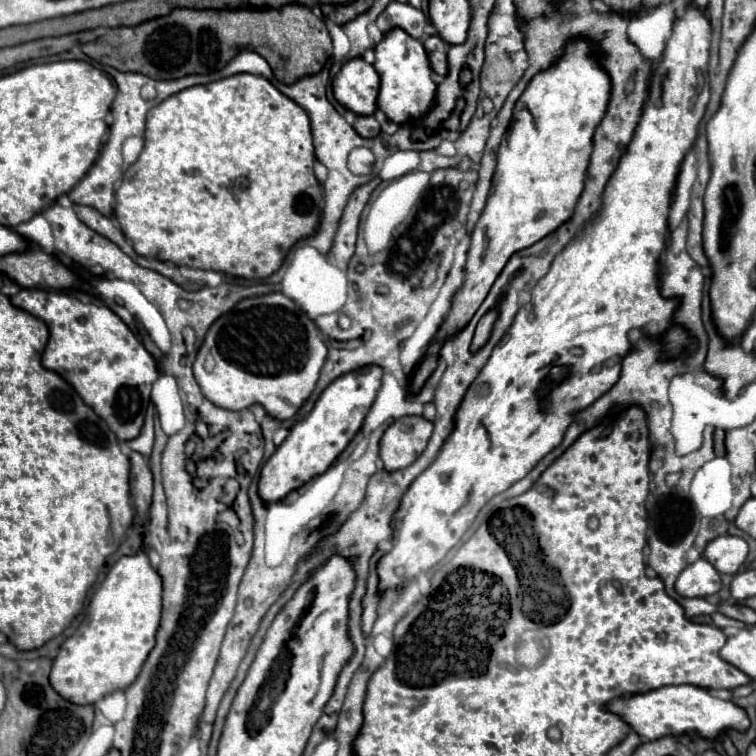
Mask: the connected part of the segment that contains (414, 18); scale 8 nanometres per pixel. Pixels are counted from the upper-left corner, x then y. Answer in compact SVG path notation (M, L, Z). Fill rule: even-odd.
M391 2L377 18L377 26L381 32L389 32L391 28L403 28L413 38L421 38L425 34L425 24L427 16L411 4L403 2Z

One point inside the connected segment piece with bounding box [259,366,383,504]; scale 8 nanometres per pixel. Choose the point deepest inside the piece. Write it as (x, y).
(313, 444)

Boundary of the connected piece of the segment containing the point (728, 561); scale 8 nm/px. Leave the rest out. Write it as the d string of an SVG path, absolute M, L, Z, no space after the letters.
M719 536L711 540L705 548L705 558L721 572L721 574L735 574L739 566L745 562L749 552L749 546L739 536Z

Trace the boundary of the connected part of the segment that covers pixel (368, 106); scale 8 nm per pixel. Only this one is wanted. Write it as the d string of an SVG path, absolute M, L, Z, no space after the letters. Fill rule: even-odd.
M363 58L347 60L333 78L333 94L339 104L359 116L371 116L377 110L379 74Z

